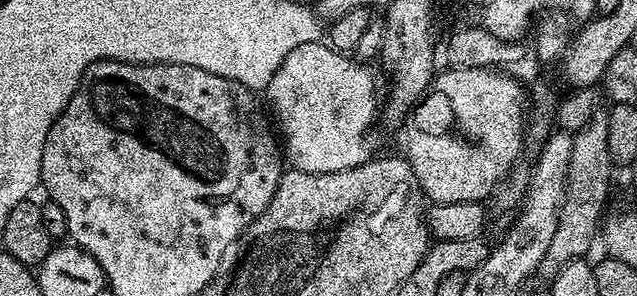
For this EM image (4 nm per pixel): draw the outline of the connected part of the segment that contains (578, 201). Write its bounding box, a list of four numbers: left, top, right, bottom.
[546,111,616,267]

